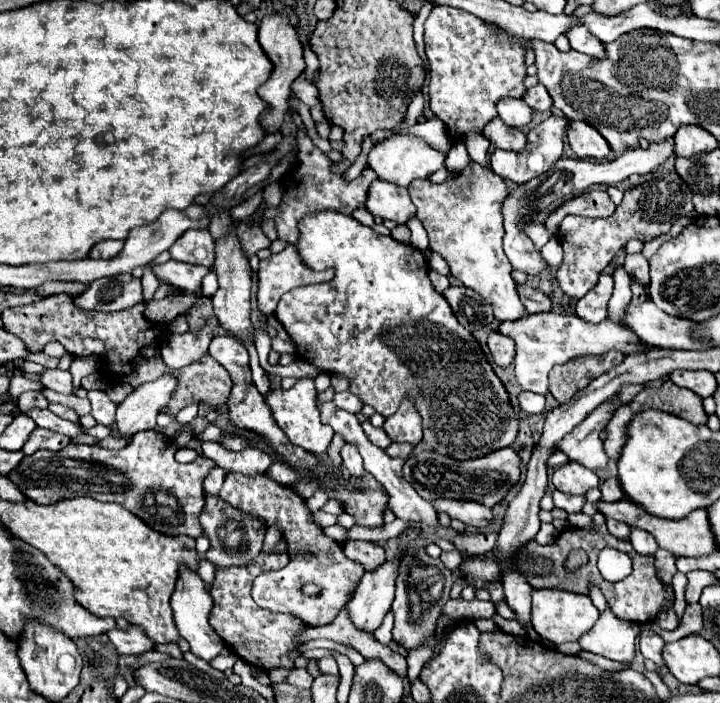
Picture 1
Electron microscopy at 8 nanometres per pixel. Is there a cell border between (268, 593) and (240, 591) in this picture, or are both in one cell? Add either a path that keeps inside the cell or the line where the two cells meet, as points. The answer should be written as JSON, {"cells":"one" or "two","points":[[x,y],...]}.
{"cells":"two","points":[[282,569],[266,572],[264,575],[258,576],[254,580],[251,595],[254,602],[260,608],[271,610],[275,613],[287,614]]}

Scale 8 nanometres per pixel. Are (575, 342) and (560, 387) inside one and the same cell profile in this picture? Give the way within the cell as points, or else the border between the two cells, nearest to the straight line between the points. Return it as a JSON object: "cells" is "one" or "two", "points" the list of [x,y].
{"cells":"two","points":[[549,386],[550,370],[555,365],[565,364],[572,358],[585,355],[600,355],[613,349],[623,352],[625,355]]}

